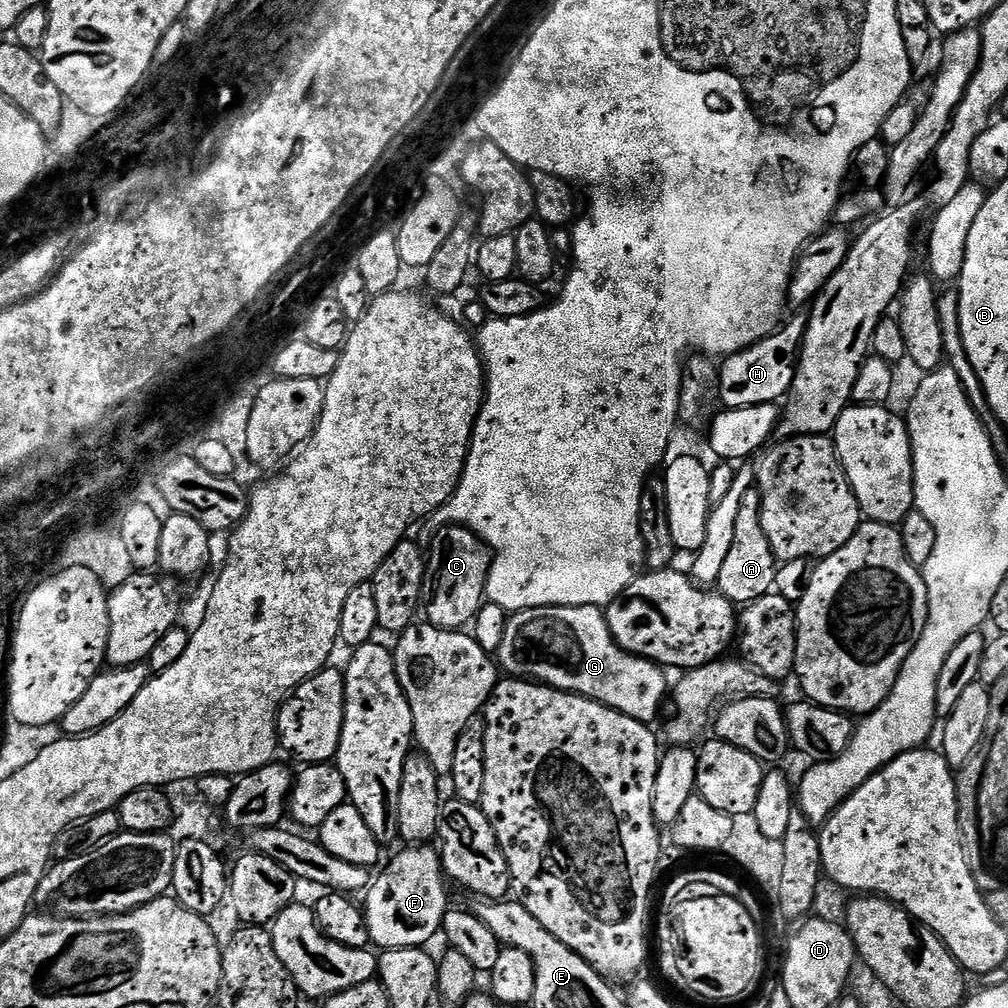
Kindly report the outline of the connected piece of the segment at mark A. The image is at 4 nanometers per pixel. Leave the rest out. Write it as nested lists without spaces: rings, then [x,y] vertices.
[[[753,487],[746,490],[746,498],[742,498],[742,506],[738,506],[738,522],[734,526],[734,542],[730,545],[730,554],[722,565],[718,591],[733,606],[753,604],[758,598],[769,595],[775,589],[777,569],[778,561],[766,538],[766,530],[762,530],[760,494]]]

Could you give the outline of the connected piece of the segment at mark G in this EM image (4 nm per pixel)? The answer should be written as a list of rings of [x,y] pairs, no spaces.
[[[550,606],[511,613],[500,636],[498,664],[509,677],[528,678],[610,706],[651,725],[660,712],[670,680],[653,660],[631,656],[614,642],[604,612],[594,606]]]

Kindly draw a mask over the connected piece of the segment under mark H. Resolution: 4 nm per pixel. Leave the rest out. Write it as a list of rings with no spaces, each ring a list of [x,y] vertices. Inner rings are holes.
[[[801,314],[790,320],[765,340],[759,340],[757,344],[743,348],[733,356],[723,357],[719,365],[720,402],[725,409],[776,404],[783,401],[792,391],[796,363],[800,360],[800,347],[806,334],[808,318],[807,315]]]

